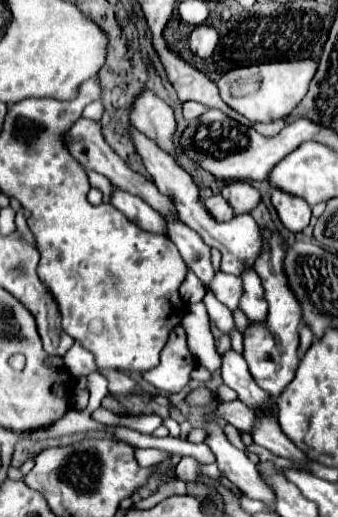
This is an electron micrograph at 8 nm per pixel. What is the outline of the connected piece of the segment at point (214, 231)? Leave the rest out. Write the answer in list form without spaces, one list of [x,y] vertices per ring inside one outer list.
[[[132,128],[132,140],[134,140],[134,146],[138,150],[138,154],[142,156],[144,160],[144,166],[146,170],[150,172],[156,188],[168,196],[172,200],[172,204],[176,206],[178,210],[178,216],[192,228],[200,234],[200,238],[208,244],[208,246],[214,246],[222,252],[222,262],[220,262],[220,270],[222,272],[228,272],[228,274],[240,274],[246,266],[252,266],[256,256],[260,254],[260,248],[262,248],[262,234],[260,234],[260,228],[258,224],[254,222],[254,218],[250,214],[242,214],[242,216],[236,216],[228,222],[218,222],[212,218],[212,214],[208,214],[206,206],[202,204],[200,200],[200,188],[196,186],[196,182],[192,180],[192,176],[182,170],[168,154],[164,154],[164,150],[160,150],[156,146],[156,142],[148,140],[144,134],[140,134],[138,130]]]

